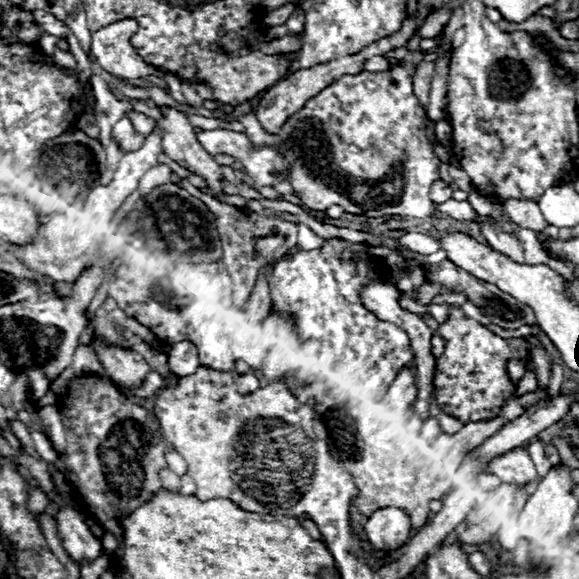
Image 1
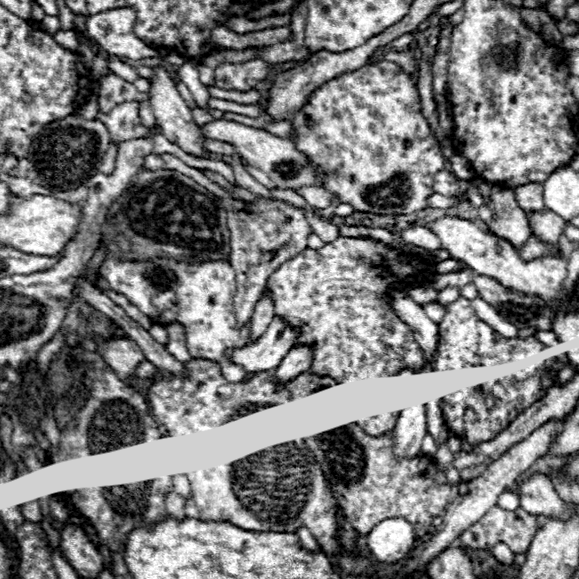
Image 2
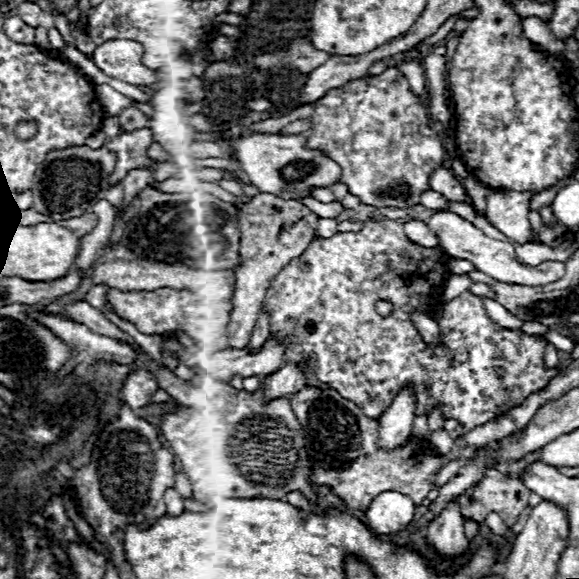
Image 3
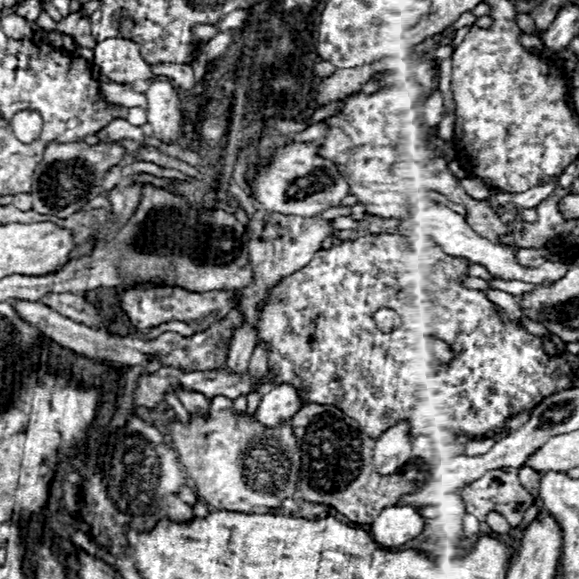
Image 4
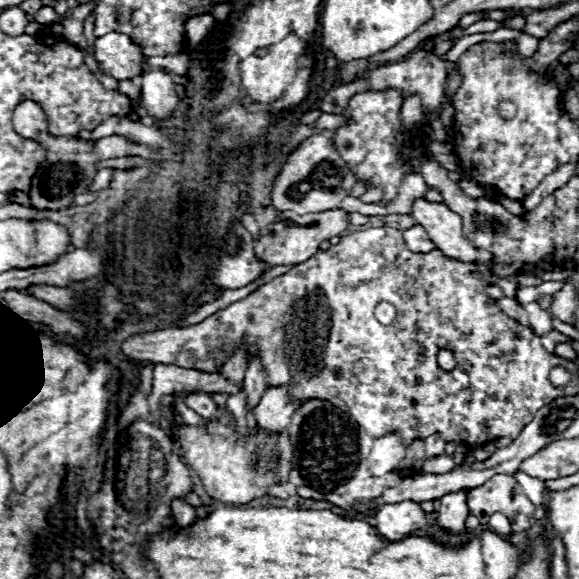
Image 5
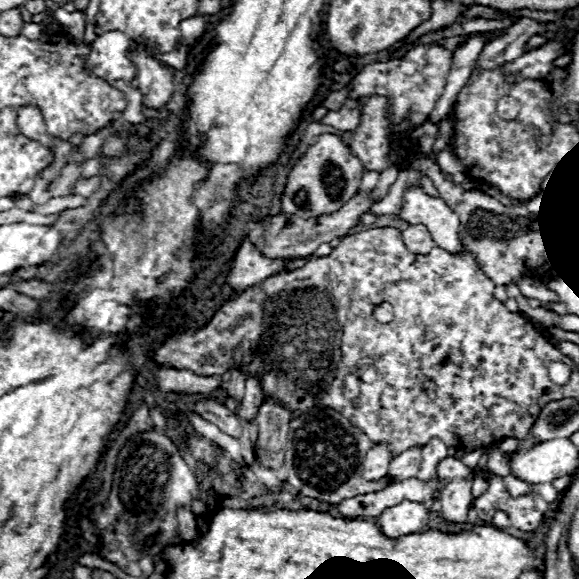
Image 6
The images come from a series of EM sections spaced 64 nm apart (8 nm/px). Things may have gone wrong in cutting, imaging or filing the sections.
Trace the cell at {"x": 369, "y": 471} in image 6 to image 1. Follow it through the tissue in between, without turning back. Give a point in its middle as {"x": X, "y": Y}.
{"x": 400, "y": 398}

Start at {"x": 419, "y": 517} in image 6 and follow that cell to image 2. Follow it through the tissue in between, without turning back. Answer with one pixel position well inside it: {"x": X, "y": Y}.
{"x": 394, "y": 539}

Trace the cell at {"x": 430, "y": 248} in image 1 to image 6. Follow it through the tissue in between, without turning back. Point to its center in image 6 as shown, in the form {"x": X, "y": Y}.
{"x": 417, "y": 238}

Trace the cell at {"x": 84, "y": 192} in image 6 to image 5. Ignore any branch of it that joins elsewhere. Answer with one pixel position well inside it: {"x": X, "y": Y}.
{"x": 103, "y": 179}

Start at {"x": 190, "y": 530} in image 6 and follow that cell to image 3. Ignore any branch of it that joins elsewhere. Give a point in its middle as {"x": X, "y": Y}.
{"x": 175, "y": 505}

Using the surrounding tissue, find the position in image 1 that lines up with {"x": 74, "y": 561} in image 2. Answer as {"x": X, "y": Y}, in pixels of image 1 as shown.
{"x": 78, "y": 556}

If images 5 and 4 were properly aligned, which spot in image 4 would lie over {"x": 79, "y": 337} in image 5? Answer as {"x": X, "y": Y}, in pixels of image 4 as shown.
{"x": 79, "y": 343}

